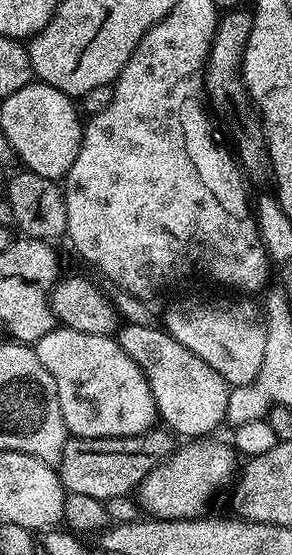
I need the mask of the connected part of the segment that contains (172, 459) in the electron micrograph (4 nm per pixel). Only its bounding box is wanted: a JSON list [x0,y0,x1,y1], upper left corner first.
[137,437,237,519]

